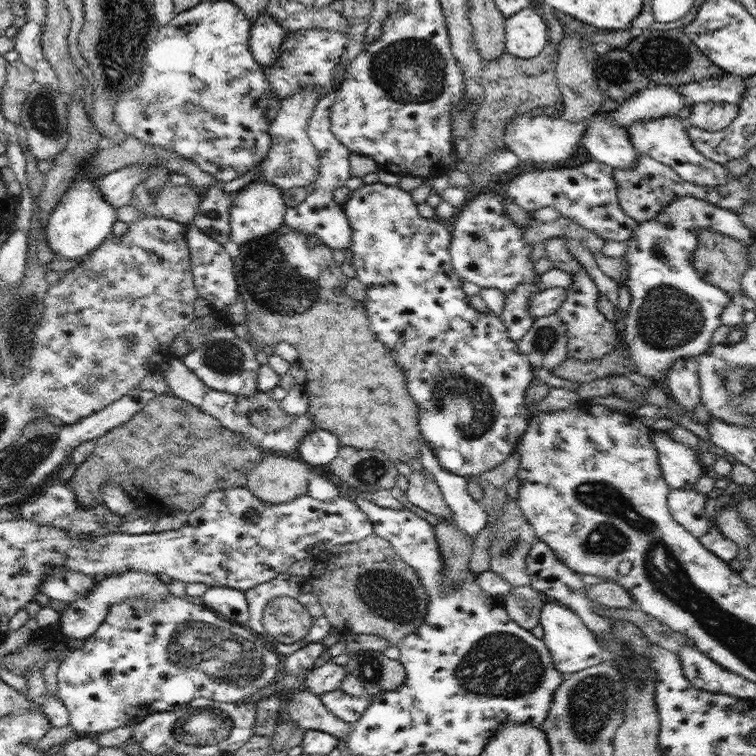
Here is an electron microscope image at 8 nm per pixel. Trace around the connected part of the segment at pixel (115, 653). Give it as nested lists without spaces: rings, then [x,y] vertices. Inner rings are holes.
[[[170,593],[158,601],[148,601],[148,599],[136,597],[124,599],[124,601],[110,606],[106,619],[102,621],[96,632],[86,639],[80,650],[70,650],[64,656],[57,670],[58,695],[60,696],[58,700],[64,704],[69,715],[69,724],[73,727],[73,730],[76,730],[81,736],[90,736],[106,733],[118,727],[130,726],[132,728],[154,712],[169,712],[179,708],[179,706],[186,705],[196,697],[206,697],[219,702],[238,703],[238,701],[242,701],[242,699],[278,680],[282,674],[282,662],[278,660],[278,654],[267,640],[251,631],[246,625],[227,621],[204,604],[194,604],[188,598],[190,598],[190,595],[176,596]]]

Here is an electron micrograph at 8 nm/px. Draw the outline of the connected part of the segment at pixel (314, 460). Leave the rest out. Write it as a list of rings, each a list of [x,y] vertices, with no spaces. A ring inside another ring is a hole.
[[[315,428],[308,436],[304,436],[298,449],[302,460],[318,470],[320,466],[329,464],[336,458],[341,445],[336,434]]]

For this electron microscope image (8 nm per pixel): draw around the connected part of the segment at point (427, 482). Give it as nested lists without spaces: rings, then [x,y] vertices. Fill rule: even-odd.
[[[428,470],[412,472],[409,478],[407,500],[421,510],[434,514],[439,520],[453,520],[452,511],[444,501],[444,496],[436,480]]]

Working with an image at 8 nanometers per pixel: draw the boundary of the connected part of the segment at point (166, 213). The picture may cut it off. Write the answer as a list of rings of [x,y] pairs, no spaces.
[[[168,182],[153,200],[164,218],[188,225],[198,213],[201,197],[191,184],[180,186]]]

